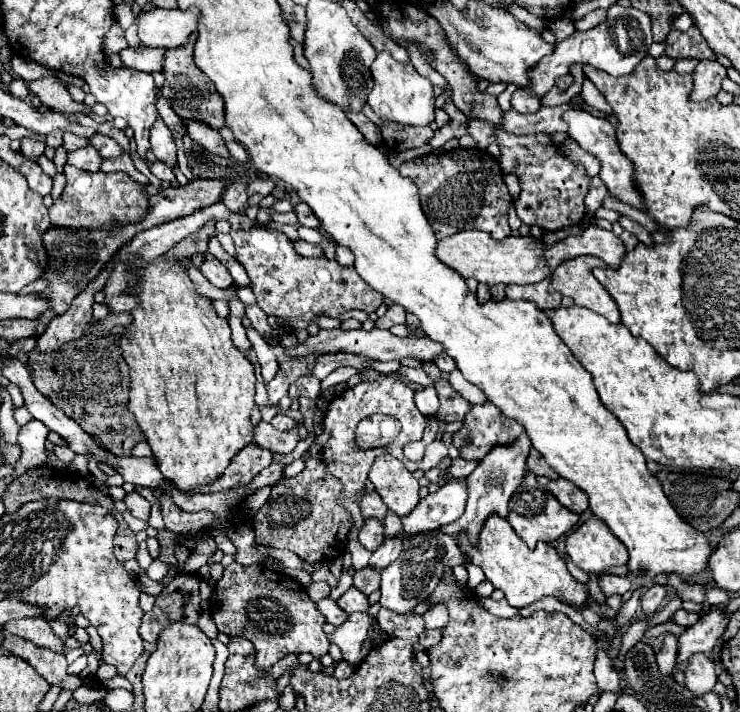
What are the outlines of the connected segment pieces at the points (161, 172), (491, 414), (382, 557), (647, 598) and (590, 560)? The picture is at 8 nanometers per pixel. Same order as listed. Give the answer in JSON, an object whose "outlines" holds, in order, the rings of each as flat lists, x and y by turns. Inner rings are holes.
{"outlines":[[[154,161,154,163,150,165,150,171,152,171,158,179,162,179,162,181,170,181,170,183,176,181,172,169,170,169,166,163,162,163,162,161]],[[486,401,468,411,462,429,454,433,454,445,462,447,460,457,482,459,496,443,510,443,522,431,520,423,504,417,492,401]],[[386,535,384,543,380,545,380,549,376,549,370,557,370,565,372,567,388,567,388,563,392,563,394,559,398,559,398,555,402,553,404,541,398,535]],[[652,585,652,587,642,595,642,599,640,599,642,611,644,611,646,615,656,613,658,607,662,605,664,597,666,597,666,587,664,587,664,585]],[[590,517,566,537,566,553,582,571,596,575,628,563,628,549,598,517]]]}

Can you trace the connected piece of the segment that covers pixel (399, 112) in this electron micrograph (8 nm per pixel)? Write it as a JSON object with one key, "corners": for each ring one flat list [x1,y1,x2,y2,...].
{"corners":[[388,51,378,53,376,61,370,67,374,89,368,95,368,105,384,121,396,121,404,125,430,125,434,121,434,93,432,83,418,75,410,63,398,63]]}

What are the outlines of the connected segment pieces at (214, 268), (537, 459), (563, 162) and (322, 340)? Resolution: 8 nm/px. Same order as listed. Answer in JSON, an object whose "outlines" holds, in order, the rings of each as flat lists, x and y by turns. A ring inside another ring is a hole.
{"outlines":[[[204,255,204,263,200,265,200,271,202,275,216,287,220,289,226,289,234,283,234,279,228,275,228,269,218,261,218,259,212,259,212,255]],[[530,449,528,469,530,469,534,475,546,475,548,479,558,479,558,475,548,467,546,461,542,461,542,457,540,457,540,453,538,453,536,449]],[[500,131,498,145,502,151,498,159,500,167,504,169,504,173,516,173,522,185,520,195,514,199,514,207,522,223,538,225,546,231,556,231,582,223,586,215,584,197,590,187,590,177,580,165,568,161,558,151,558,147,552,145,550,135,538,133,538,135,518,137]],[[320,329,316,335,308,335,308,339,304,343,298,343,294,349,286,349,286,355,288,357,306,357,310,353,318,353,318,355,324,355,324,353,338,353,338,351,344,351,344,353,354,353,354,355,366,355,370,359,376,359,376,361,394,361,394,359,404,359,404,357,414,357,418,361,434,361,436,355,442,355,444,353,444,347,440,347,440,343,428,339,426,335,420,335,420,337,396,337,392,335,390,331,382,331,382,329,372,329,372,331,342,331,342,329,330,329,330,331,324,331]]]}

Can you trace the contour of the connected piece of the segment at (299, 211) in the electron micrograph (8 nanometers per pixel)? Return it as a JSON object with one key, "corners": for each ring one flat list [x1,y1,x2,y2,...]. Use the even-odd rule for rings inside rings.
{"corners":[[298,203,296,207,294,207,294,213,298,215,298,221,302,223,302,225,306,225,306,227,318,227,318,219,312,215,312,209,306,205,306,203]]}

